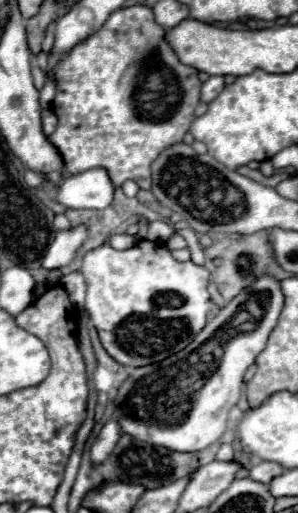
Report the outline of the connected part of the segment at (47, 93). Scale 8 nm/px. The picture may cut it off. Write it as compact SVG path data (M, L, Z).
M48 80L48 82L44 84L44 88L40 90L40 104L42 104L42 108L48 108L48 106L52 104L54 94L56 94L56 88L54 88L54 84Z

